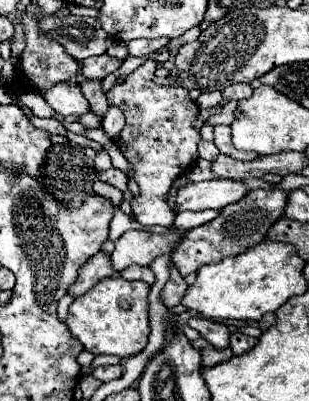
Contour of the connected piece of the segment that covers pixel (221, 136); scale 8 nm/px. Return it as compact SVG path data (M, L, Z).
M215 126L215 146L221 150L221 154L227 154L235 160L253 160L257 158L255 152L241 152L231 144L231 128L229 126Z

